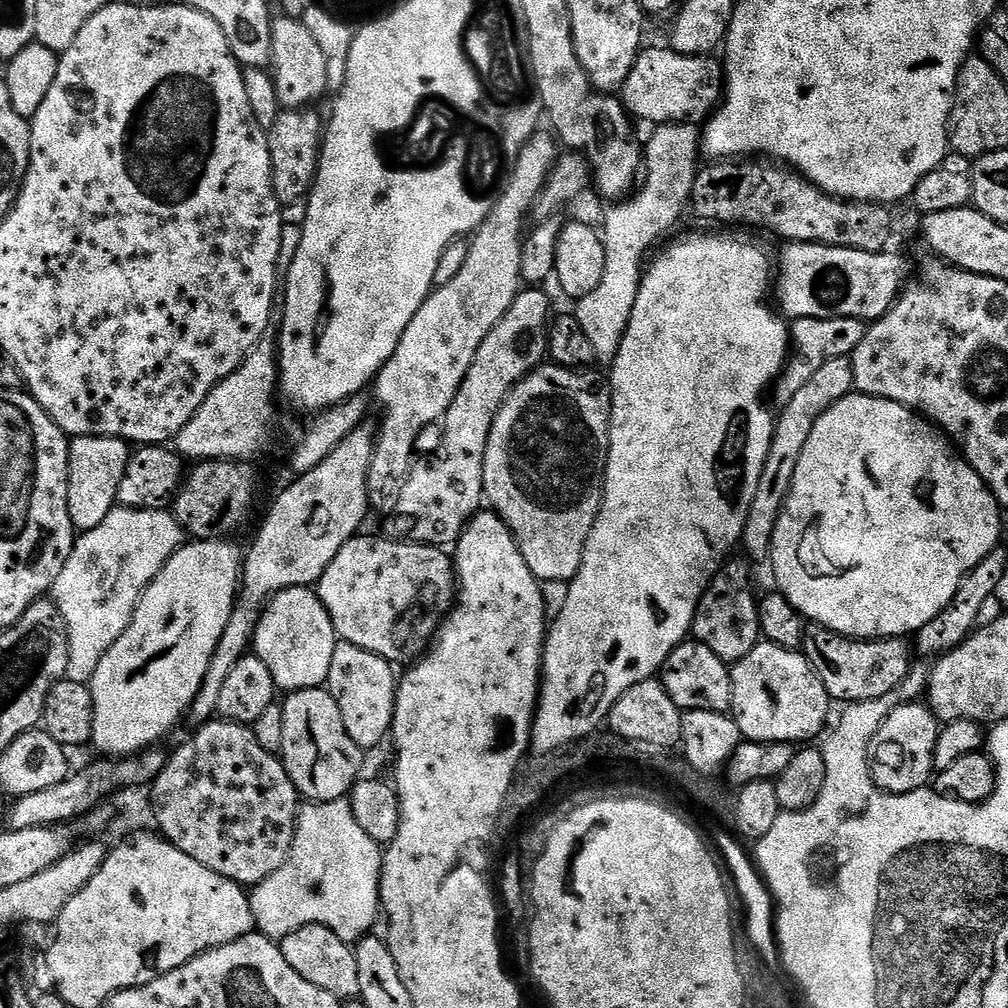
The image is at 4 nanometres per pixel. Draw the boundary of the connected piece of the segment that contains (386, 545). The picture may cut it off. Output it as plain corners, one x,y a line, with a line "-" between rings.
364,535
353,536
350,542
346,542
346,546
342,546
342,550
338,550
334,562
330,562
330,566
326,566
326,574
322,574
318,595
330,614
340,640
362,646
362,650
370,650
392,661
393,665
407,665
425,655
442,618
454,607
458,587
454,560
440,546
418,544
403,538
383,540
380,536

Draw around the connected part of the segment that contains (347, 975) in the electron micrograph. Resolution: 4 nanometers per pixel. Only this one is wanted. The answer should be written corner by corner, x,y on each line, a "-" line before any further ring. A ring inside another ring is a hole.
311,924
302,926
302,930
294,930
294,934
286,934
286,938
279,941
282,950
282,958
286,963
306,982
314,982
318,990
326,990
326,994
334,994
341,1002
359,997
360,987
358,986
358,958
353,945
342,942
334,930
326,926

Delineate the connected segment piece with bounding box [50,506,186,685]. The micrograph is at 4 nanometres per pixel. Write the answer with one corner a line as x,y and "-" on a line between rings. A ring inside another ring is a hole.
113,508
94,530
79,533
50,599
58,606
68,631
70,658
67,679
91,685
98,662
122,638
136,604
166,566
166,562
185,543
186,533
171,511
158,508

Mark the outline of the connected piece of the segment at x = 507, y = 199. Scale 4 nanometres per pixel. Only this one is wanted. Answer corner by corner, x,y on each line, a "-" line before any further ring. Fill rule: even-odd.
543,134
533,136
522,150
522,154
518,154
518,162
514,166
512,177
508,179
508,185
504,187
504,192
498,198
494,210
490,210
488,217
480,223
480,227
471,237
462,270
458,270
458,274
450,282
446,282
446,286
436,288
418,310
418,314
414,314
414,322
406,326
406,334
402,334
398,350
390,357
387,366
376,375
374,381
376,400
384,413
380,416
380,424
378,423
374,456
368,471
368,498
373,505
384,503
387,505
400,491
404,481
408,479
408,473
414,467
412,455
416,452
416,439
435,420
440,422
447,417
450,406
478,354
478,346
482,346
486,334
490,334
490,330
498,326
498,322
506,314
506,310
510,310
514,298
522,290
520,271
526,235
524,219
535,209
540,191
544,189
548,175
558,159
557,141
551,135
548,136

